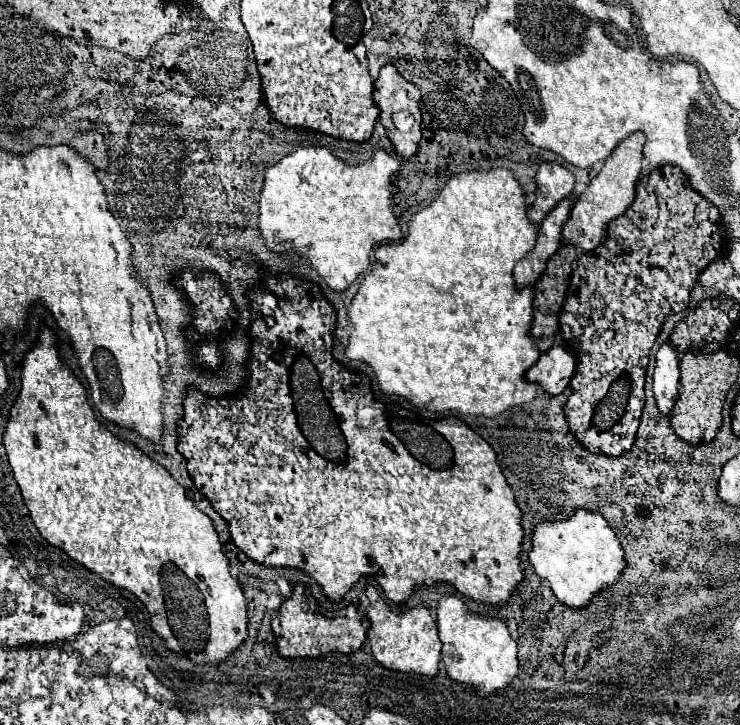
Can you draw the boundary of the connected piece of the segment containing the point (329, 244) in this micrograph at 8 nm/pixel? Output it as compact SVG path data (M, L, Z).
M299 147L277 165L267 169L265 183L259 197L259 233L265 245L273 253L299 253L311 269L323 277L329 289L345 291L371 263L371 251L377 247L399 241L401 227L397 223L391 181L401 161L385 151L377 151L371 161L351 167L341 159L333 157L325 147Z

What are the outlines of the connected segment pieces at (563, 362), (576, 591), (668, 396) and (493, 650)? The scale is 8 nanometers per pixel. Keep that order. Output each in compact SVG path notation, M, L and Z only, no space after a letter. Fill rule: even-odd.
M557 345L539 357L539 361L525 373L525 379L539 385L549 395L559 395L569 387L573 373L575 355L571 355L565 345Z
M577 509L567 521L541 523L533 533L529 561L537 575L551 583L557 599L571 609L585 609L603 589L611 587L627 569L623 547L601 515Z
M663 343L663 347L657 351L655 373L653 373L653 397L657 409L663 415L671 413L677 399L677 387L679 387L677 351L669 343Z
M447 595L441 599L437 609L437 627L439 639L443 641L441 659L451 681L471 685L477 697L489 699L497 691L503 691L513 681L513 677L517 677L517 643L509 635L509 629L503 621L473 615L459 597Z

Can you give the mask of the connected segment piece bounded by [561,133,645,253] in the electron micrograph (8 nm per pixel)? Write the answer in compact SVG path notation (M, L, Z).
M629 135L619 147L613 151L613 155L605 161L603 169L599 175L589 183L589 187L577 197L577 201L571 207L569 219L563 225L561 231L561 245L573 245L583 253L589 253L597 249L607 235L607 225L621 217L627 207L633 203L635 197L635 185L639 179L641 171L641 161L643 161L643 145L645 145L645 135Z

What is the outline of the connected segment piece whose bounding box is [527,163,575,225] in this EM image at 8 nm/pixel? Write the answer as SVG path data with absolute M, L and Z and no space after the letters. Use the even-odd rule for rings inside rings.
M543 163L537 169L535 183L537 183L535 201L527 211L527 219L535 225L541 225L541 221L559 201L569 199L573 195L575 177L571 171L557 163Z

